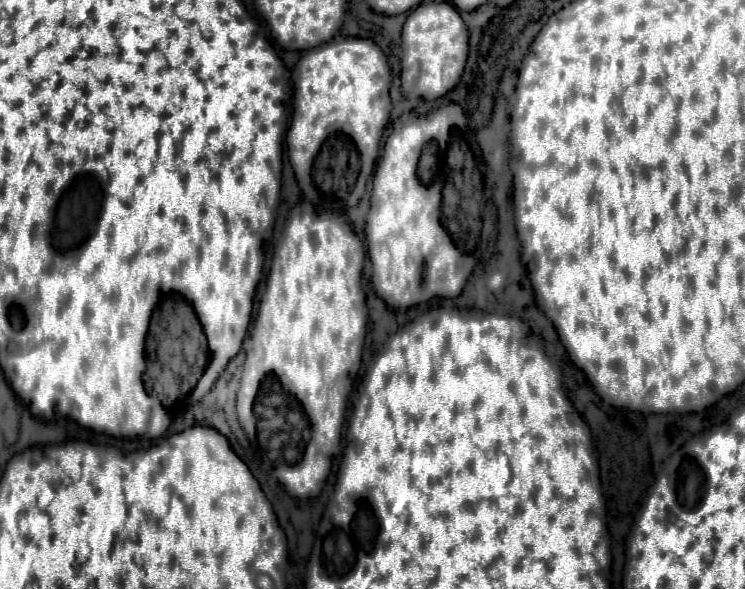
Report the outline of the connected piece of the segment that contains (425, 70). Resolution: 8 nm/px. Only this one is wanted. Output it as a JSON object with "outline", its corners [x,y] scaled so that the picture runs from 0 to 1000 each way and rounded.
{"outline":[[[568,5],[544,36],[538,56],[538,154],[584,171],[600,161],[616,138],[627,104],[627,46],[603,5]]]}

